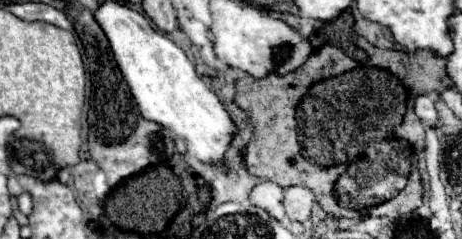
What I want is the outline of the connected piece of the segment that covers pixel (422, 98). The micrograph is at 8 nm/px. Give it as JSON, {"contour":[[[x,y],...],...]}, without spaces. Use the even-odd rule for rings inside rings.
{"contour":[[[419,95],[415,101],[415,113],[423,123],[433,125],[437,121],[437,111],[435,111],[435,103],[431,101],[431,97],[427,95]]]}

